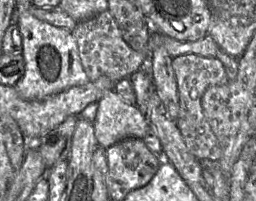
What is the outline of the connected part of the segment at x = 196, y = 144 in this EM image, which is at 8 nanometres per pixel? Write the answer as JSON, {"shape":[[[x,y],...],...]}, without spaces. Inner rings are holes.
{"shape":[[[183,54],[173,58],[172,67],[174,69],[179,94],[179,114],[176,124],[183,140],[189,151],[196,158],[219,161],[222,153],[221,147],[204,115],[201,99],[207,88],[214,85],[226,84],[230,81],[224,65],[216,57]]]}

